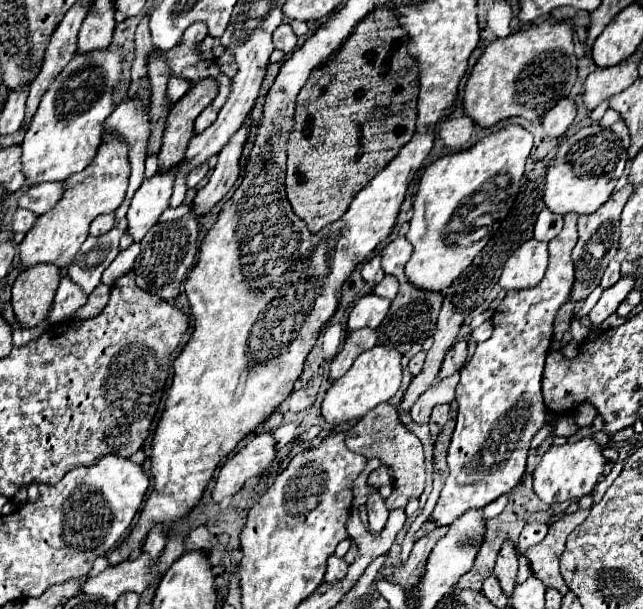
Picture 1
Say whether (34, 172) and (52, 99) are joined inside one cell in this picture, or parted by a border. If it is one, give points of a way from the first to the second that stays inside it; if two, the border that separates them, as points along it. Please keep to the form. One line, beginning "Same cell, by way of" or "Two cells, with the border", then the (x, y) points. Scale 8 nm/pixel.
Same cell, by way of (43, 135)

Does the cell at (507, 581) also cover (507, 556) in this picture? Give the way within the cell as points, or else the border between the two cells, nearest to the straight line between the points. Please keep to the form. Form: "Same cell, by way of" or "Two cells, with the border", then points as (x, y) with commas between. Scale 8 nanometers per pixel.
Same cell, by way of (505, 569)

